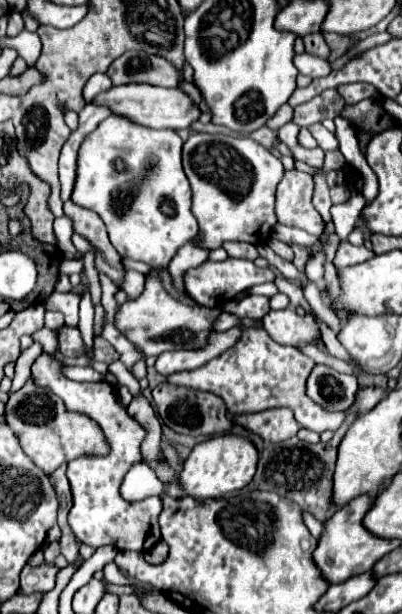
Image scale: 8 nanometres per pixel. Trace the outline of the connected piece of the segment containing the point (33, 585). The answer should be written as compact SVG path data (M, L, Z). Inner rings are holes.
M43 562L41 566L27 564L21 572L21 588L19 594L33 594L33 592L49 592L55 588L59 568L53 562Z

